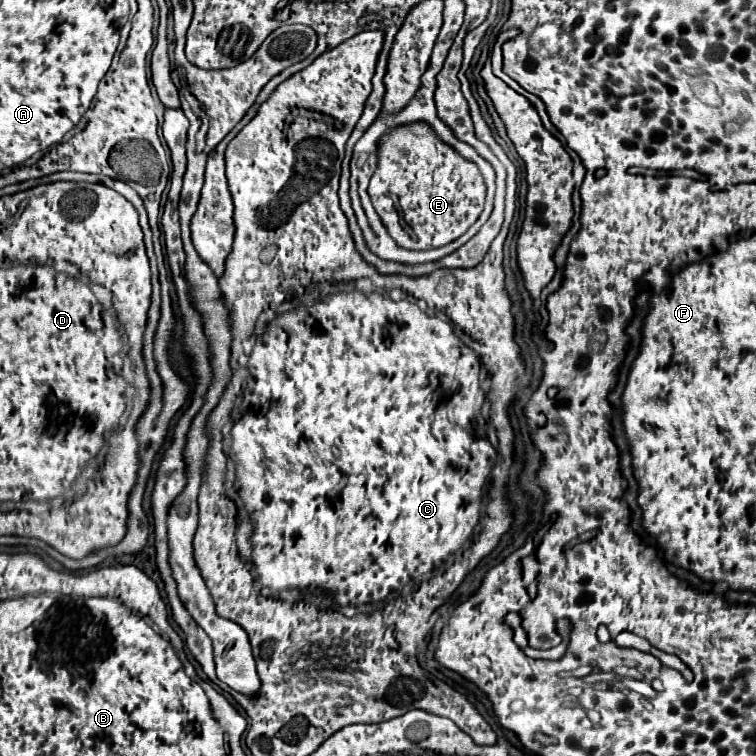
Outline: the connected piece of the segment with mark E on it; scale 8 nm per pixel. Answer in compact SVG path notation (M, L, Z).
M413 121L411 125L399 125L389 133L383 133L377 145L377 169L371 181L381 183L387 193L399 199L403 219L415 235L415 245L407 245L407 233L403 233L403 221L397 221L397 209L393 207L393 215L383 213L379 197L377 213L387 225L389 235L401 247L435 249L447 245L461 237L477 221L485 201L485 181L479 167L473 161L467 161L451 145L441 141L427 123Z

